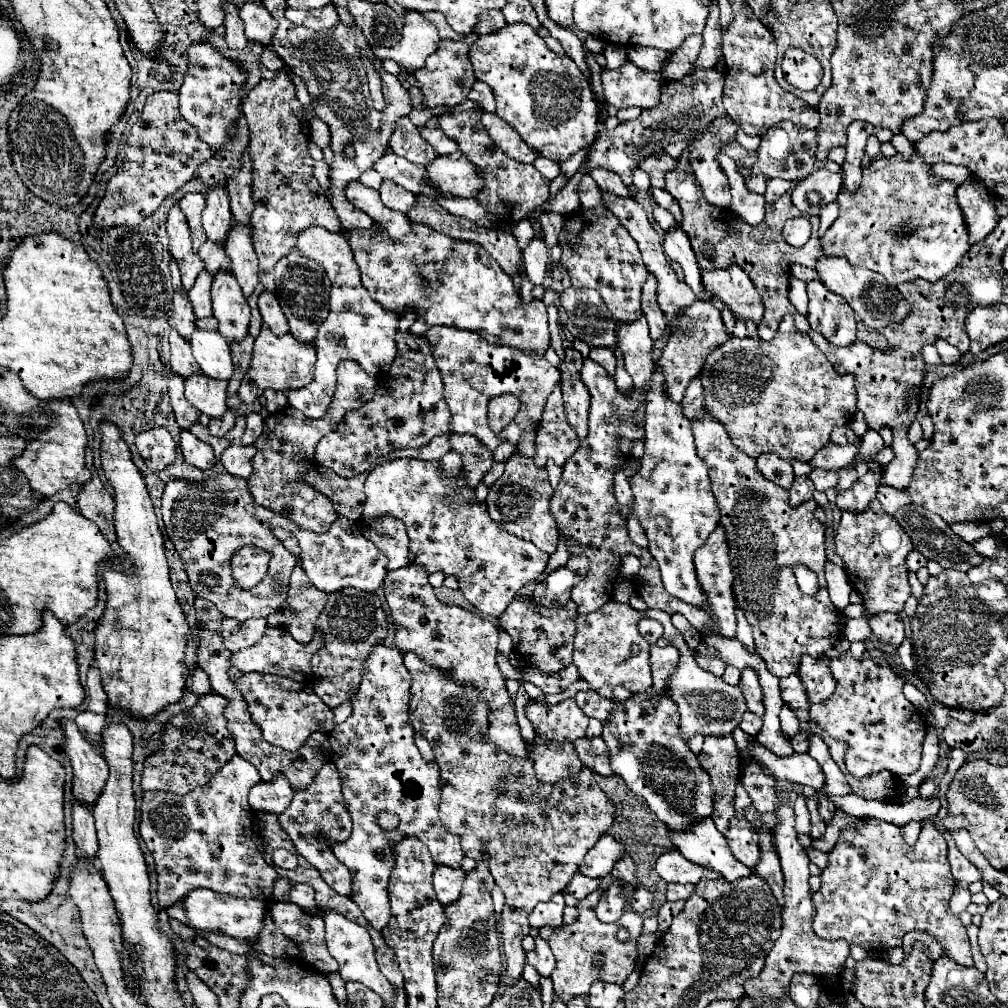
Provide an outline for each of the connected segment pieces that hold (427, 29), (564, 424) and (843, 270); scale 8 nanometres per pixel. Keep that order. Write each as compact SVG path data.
M406 12L404 14L404 36L398 46L392 48L370 48L374 58L380 62L384 60L394 60L404 72L414 74L420 70L426 62L426 58L436 52L438 46L438 32L436 26L426 20L420 12Z
M556 386L554 392L550 394L544 416L536 432L538 436L536 436L534 462L538 468L544 468L548 458L552 458L558 466L564 466L564 462L578 450L580 440L564 416L564 402L562 402L560 386Z
M822 256L816 264L816 270L822 276L824 286L828 290L832 290L834 294L842 296L852 306L852 310L860 316L860 320L872 330L880 330L880 328L886 328L888 324L896 324L896 322L902 324L910 316L910 304L900 296L900 292L894 286L890 286L884 280L884 276L880 276L872 270L856 268L848 260L838 258L838 256L832 256L832 258Z

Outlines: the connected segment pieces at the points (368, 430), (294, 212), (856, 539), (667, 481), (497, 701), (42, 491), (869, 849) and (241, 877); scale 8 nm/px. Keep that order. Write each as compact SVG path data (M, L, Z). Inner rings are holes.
M412 312L400 318L400 328L394 338L398 356L388 370L386 386L376 390L372 402L348 412L340 424L316 444L314 458L320 466L334 470L338 476L352 478L366 472L378 456L386 456L400 448L420 448L434 436L450 432L450 412L442 398L444 384L432 358L432 348L424 336L414 336L408 332L412 322Z
M280 70L274 80L262 80L252 88L242 100L242 112L250 130L248 154L252 160L254 198L254 210L250 214L252 244L260 262L260 282L268 292L274 292L274 264L296 246L296 236L304 232L304 228L318 224L330 232L338 232L342 226L312 174L314 160L308 154L306 108L298 102L286 70Z
M872 500L868 508L862 512L842 510L840 526L834 536L836 552L844 562L844 570L852 586L860 592L864 600L864 618L849 619L844 627L844 636L850 641L864 641L871 636L868 616L876 616L880 612L902 612L904 602L908 600L910 584L908 584L908 566L904 558L912 552L912 540L902 530L902 526L884 512L878 500Z
M658 366L652 374L652 390L646 396L646 440L640 470L632 476L630 486L634 492L632 508L622 506L622 514L634 512L646 530L652 544L652 556L660 566L664 588L698 608L706 606L706 596L696 580L692 554L700 548L708 534L716 530L720 512L710 490L708 468L696 454L690 422L682 416L680 404L674 404L664 394L664 378Z
M408 564L398 570L390 570L384 580L384 596L390 606L390 616L396 626L396 648L400 652L416 652L424 662L434 664L450 672L460 684L472 684L474 690L490 706L490 742L514 756L526 756L526 746L516 722L514 698L506 690L506 676L496 666L496 646L500 630L480 616L460 608L438 602L428 582L428 572L418 564Z
M46 400L42 402L40 412L32 412L32 416L24 416L26 422L42 430L38 440L26 442L24 456L18 456L12 464L26 474L30 480L30 486L40 496L54 496L60 490L70 490L72 486L84 486L86 480L90 480L90 470L84 462L84 450L86 450L86 430L84 424L76 412L76 408L68 400Z
M860 818L854 826L844 826L838 844L828 854L830 862L822 872L822 888L812 896L816 906L812 930L820 938L846 940L876 952L902 946L904 934L922 930L942 944L944 956L956 964L974 966L966 928L948 910L956 880L946 854L944 836L930 824L922 828L914 846L904 844L902 830L890 822Z
M236 754L208 784L188 792L188 796L144 792L140 836L156 862L160 908L166 910L192 888L208 888L236 898L272 900L272 884L278 880L278 872L264 862L252 840L248 792L258 782L258 770Z

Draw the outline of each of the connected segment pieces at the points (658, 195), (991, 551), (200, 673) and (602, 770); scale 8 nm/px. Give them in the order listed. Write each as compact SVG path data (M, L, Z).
M650 188L650 192L652 192L652 198L662 206L662 208L666 208L678 222L682 220L682 212L680 212L680 206L676 204L676 200L666 192L666 190L658 190L658 188Z
M990 534L990 536L984 536L984 538L978 540L978 542L972 542L972 548L974 548L976 554L986 556L986 558L994 558L994 556L1000 552L992 534Z
M196 668L194 670L194 680L192 680L192 692L196 696L204 696L204 694L210 694L212 688L210 688L210 682L208 682L208 676L204 670Z
M579 738L574 742L576 752L584 766L592 768L602 776L612 776L612 768L608 764L608 748L602 738Z

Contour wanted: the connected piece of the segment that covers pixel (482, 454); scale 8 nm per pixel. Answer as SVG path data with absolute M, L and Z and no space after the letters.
M450 434L452 450L456 450L462 456L462 476L466 482L475 488L483 479L486 468L492 468L494 454L476 440L476 436L468 434Z

